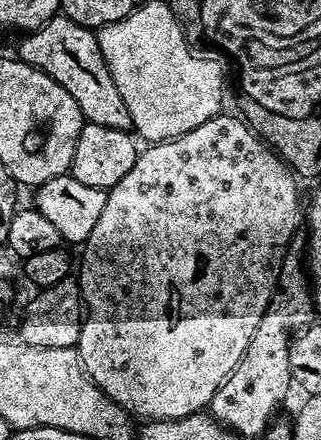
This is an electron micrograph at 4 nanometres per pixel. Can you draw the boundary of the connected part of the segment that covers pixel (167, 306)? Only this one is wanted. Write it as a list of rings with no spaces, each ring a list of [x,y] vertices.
[[[225,115],[213,116],[203,122],[203,126],[195,126],[195,130],[173,140],[153,142],[142,147],[135,158],[135,166],[131,166],[131,170],[119,178],[114,188],[108,189],[99,222],[93,224],[91,234],[85,239],[85,257],[79,260],[79,283],[85,313],[77,339],[77,355],[86,374],[95,382],[95,386],[99,386],[99,390],[103,390],[105,396],[113,399],[130,417],[142,416],[145,422],[182,420],[208,409],[215,394],[224,386],[227,378],[231,378],[235,366],[239,366],[243,354],[247,354],[247,346],[251,346],[251,338],[255,338],[255,330],[259,330],[259,322],[263,322],[263,314],[277,291],[281,261],[294,243],[293,235],[297,227],[303,224],[303,206],[301,210],[301,196],[297,193],[299,180],[293,169],[239,117]]]

